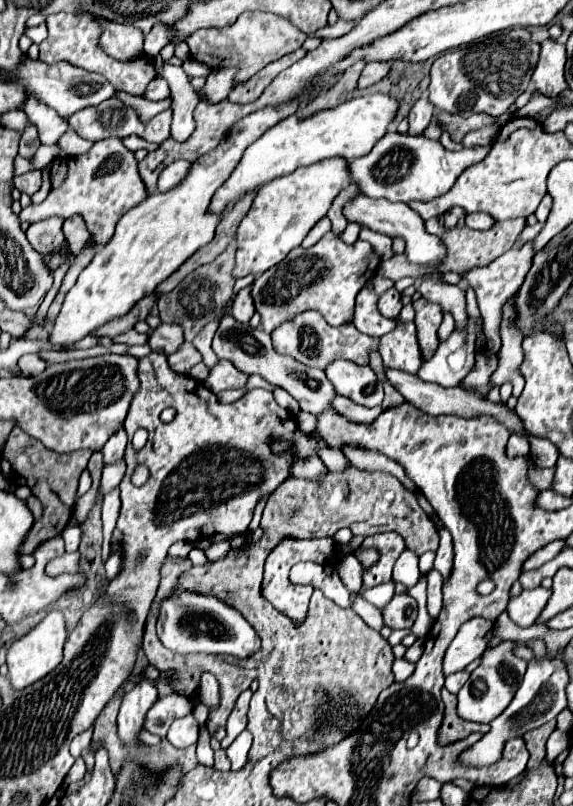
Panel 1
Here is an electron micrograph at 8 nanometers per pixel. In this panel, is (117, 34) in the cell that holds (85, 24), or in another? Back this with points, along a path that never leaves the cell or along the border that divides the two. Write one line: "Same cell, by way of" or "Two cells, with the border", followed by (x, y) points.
Two cells, with the border (96, 18), (102, 27), (99, 43), (104, 52), (107, 52), (113, 59), (117, 59), (120, 62), (133, 62), (144, 54)

